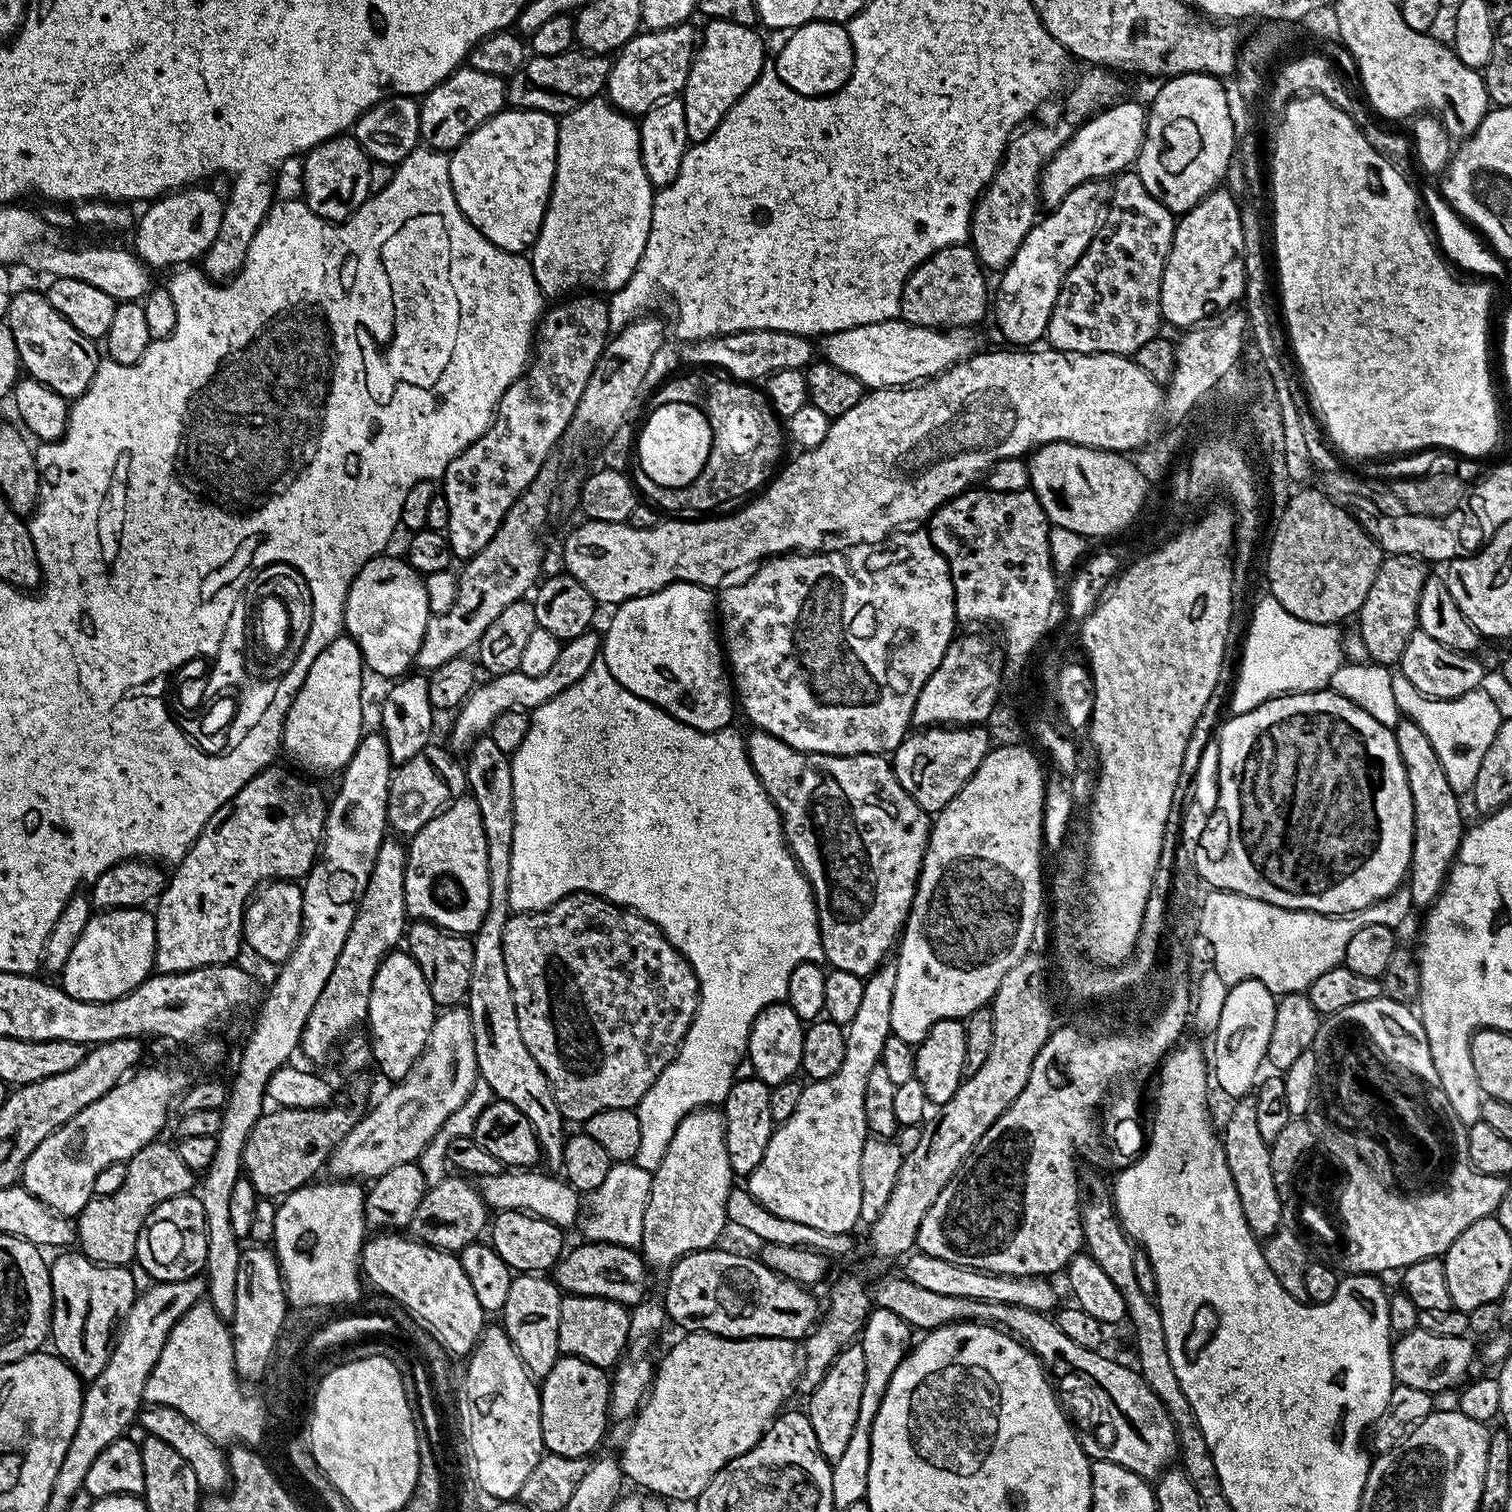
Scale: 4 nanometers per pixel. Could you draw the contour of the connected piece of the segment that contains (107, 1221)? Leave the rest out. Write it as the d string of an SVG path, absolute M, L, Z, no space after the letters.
M153 1142L138 1150L138 1154L127 1161L126 1182L122 1182L122 1186L118 1186L118 1190L109 1196L93 1195L79 1216L75 1217L79 1251L95 1264L131 1265L136 1254L138 1234L154 1206L193 1191L198 1180L197 1173L192 1172L190 1166L182 1162L182 1158L178 1158L171 1143L160 1143Z

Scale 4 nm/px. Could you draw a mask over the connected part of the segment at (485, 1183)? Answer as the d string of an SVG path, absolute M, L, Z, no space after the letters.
M505 1170L494 1176L481 1176L478 1180L480 1196L489 1209L496 1212L528 1212L531 1216L568 1230L582 1216L582 1196L571 1188L567 1180L543 1176L540 1170Z

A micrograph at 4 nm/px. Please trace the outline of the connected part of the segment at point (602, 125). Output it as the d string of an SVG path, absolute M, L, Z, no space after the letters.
M604 98L582 102L573 112L559 117L558 123L552 197L548 199L548 209L536 235L536 243L530 249L534 278L548 298L564 298L577 290L611 294L634 274L650 234L654 189L642 166L640 129L633 117L627 112L620 112Z

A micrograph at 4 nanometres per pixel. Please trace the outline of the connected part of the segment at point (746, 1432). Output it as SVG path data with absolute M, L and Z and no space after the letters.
M689 1332L681 1335L681 1340L661 1358L660 1364L655 1365L652 1378L652 1387L649 1388L644 1403L640 1405L639 1412L631 1417L628 1433L624 1436L624 1445L618 1451L620 1468L629 1481L637 1484L637 1489L645 1493L659 1496L665 1501L688 1500L694 1502L706 1490L706 1486L731 1460L746 1454L759 1442L760 1437L768 1431L769 1424L776 1419L778 1413L785 1407L788 1395L798 1388L798 1381L802 1371L802 1360L798 1355L798 1344L795 1340L783 1340L782 1338L770 1338L769 1336L753 1336L747 1340L731 1340L728 1336L715 1336L709 1332Z

